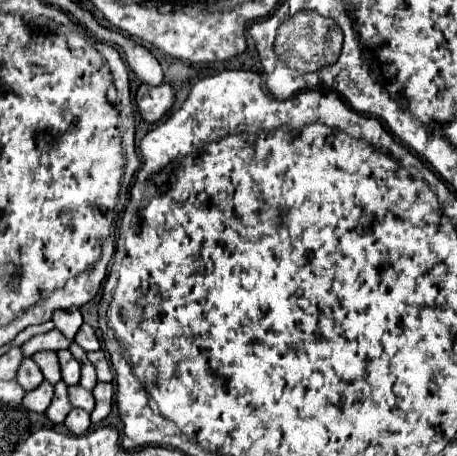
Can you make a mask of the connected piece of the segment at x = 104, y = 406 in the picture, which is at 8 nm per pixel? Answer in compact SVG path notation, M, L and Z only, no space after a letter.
M100 382L100 384L94 386L92 394L94 394L94 400L96 400L96 406L94 406L92 414L90 414L92 424L96 424L96 422L100 422L102 418L108 416L110 408L112 408L112 392L114 392L112 384L102 384Z

